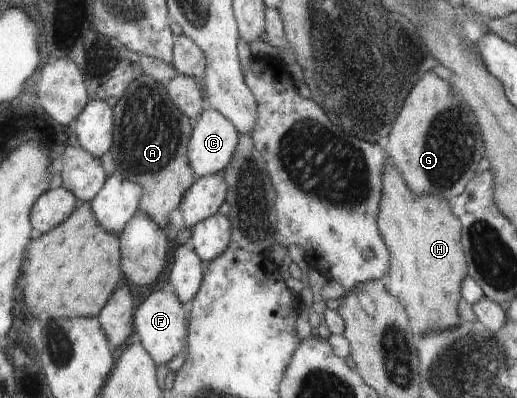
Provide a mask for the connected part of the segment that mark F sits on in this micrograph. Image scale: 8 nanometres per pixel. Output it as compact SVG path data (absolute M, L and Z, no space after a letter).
M169 288L155 290L143 300L134 310L134 326L138 340L157 365L168 363L184 349L188 336L185 311L179 297Z

